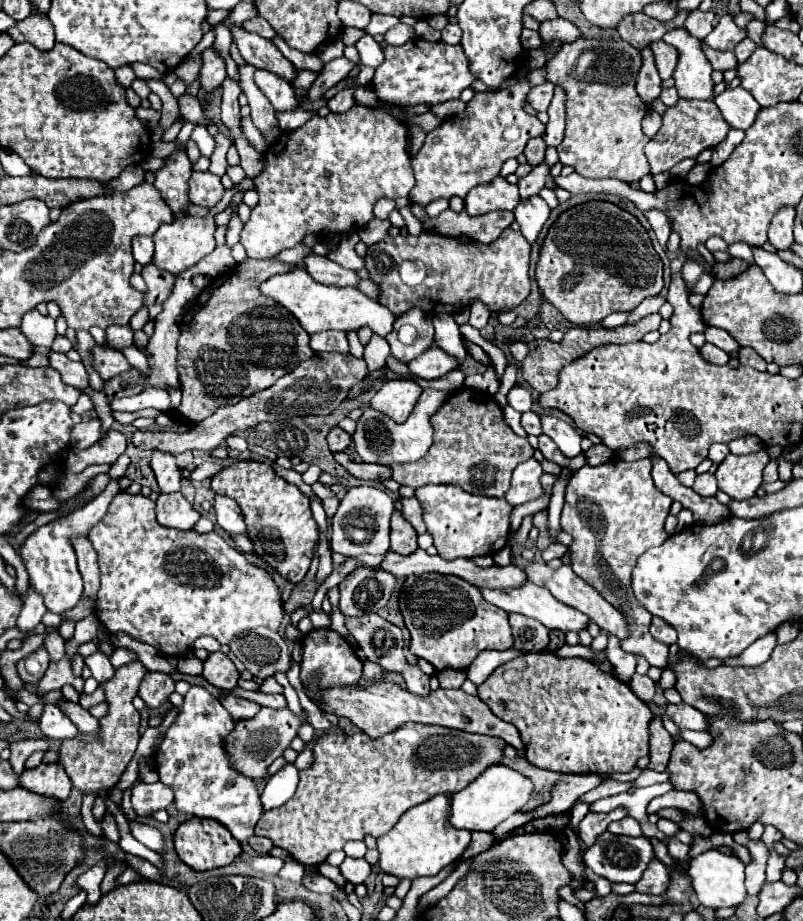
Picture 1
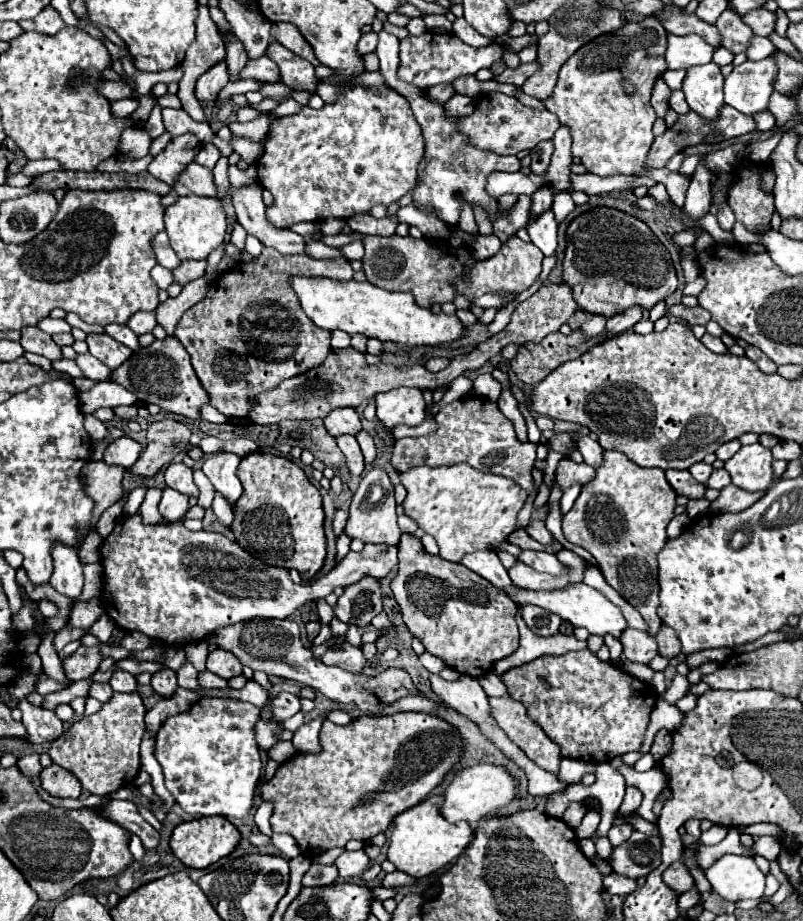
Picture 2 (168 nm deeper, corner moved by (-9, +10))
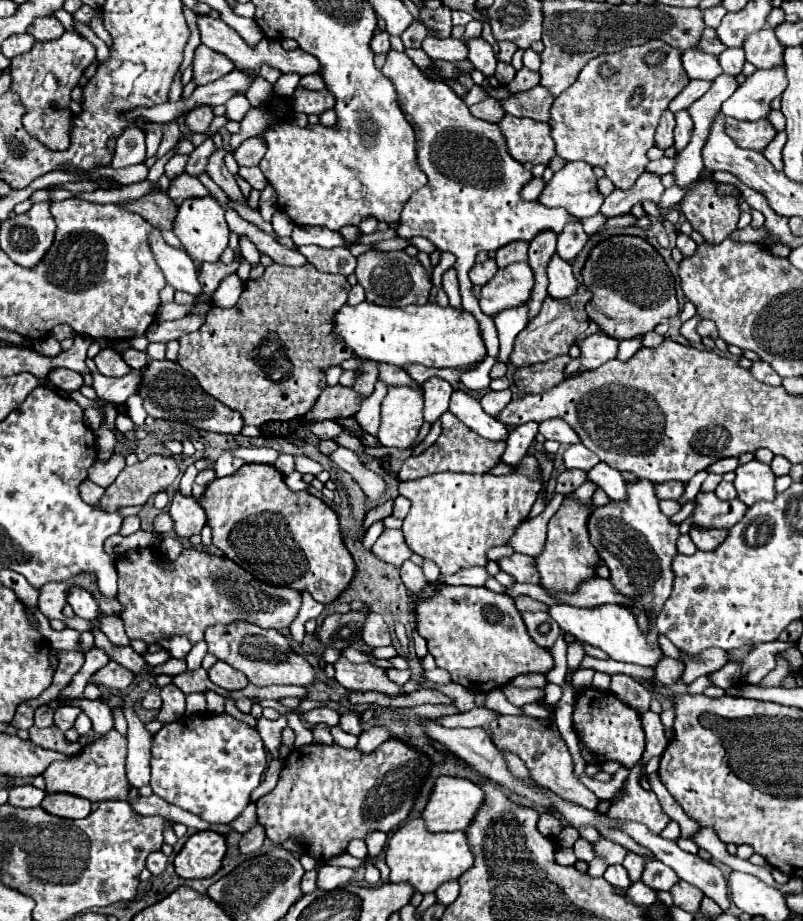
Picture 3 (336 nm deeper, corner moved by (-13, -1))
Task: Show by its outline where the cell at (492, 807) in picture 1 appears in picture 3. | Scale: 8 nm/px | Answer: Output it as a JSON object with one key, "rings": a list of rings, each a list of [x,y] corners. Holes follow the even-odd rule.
{"rings":[[[438,777],[422,813],[428,831],[466,831],[484,803],[484,791],[462,777]]]}

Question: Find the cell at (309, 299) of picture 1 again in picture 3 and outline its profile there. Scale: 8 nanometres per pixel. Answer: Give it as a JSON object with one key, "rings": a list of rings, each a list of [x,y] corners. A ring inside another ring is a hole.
{"rings":[[[362,301],[356,307],[348,303],[334,315],[334,335],[340,337],[356,355],[376,363],[424,365],[424,367],[470,367],[486,357],[478,321],[468,311],[440,305],[382,307]]]}

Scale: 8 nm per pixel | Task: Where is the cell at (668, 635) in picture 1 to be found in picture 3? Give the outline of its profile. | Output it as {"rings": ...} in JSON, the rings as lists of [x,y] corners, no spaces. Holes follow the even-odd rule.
{"rings":[[[662,657],[658,663],[656,663],[656,679],[662,683],[662,685],[672,685],[674,681],[678,681],[682,677],[682,671],[684,671],[684,663],[680,659],[672,659],[672,657]]]}

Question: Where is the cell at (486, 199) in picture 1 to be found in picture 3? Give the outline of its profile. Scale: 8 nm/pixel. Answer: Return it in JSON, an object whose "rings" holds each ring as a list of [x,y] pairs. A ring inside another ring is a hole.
{"rings":[[[566,161],[542,189],[538,201],[546,207],[562,207],[584,219],[600,211],[604,197],[596,187],[596,175],[586,161]]]}

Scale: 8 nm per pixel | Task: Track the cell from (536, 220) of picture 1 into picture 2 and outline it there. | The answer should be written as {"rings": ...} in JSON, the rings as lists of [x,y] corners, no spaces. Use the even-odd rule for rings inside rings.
{"rings":[[[548,210],[542,216],[538,216],[538,220],[532,220],[526,226],[532,244],[536,244],[540,248],[540,252],[544,256],[552,256],[556,252],[558,246],[558,224],[554,220],[554,214]]]}

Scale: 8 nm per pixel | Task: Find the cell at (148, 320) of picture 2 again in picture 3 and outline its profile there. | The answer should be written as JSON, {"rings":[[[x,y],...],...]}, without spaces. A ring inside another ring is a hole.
{"rings":[[[192,315],[192,317],[182,317],[182,319],[176,319],[176,321],[162,321],[162,319],[156,319],[148,331],[146,331],[146,339],[150,343],[168,343],[172,339],[180,339],[184,333],[192,333],[196,331],[202,321],[204,321],[204,315]]]}

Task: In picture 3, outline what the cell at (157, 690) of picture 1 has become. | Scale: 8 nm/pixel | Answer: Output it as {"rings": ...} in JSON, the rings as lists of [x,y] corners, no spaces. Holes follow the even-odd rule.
{"rings":[[[166,685],[160,691],[162,707],[158,713],[160,723],[172,723],[174,719],[180,719],[186,711],[186,695],[176,685]]]}

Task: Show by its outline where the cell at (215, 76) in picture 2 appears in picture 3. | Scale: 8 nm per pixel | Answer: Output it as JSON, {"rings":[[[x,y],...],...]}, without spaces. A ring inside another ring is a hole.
{"rings":[[[202,105],[202,107],[194,107],[194,109],[186,115],[186,125],[188,125],[192,131],[196,131],[196,133],[204,133],[204,131],[208,131],[212,119],[214,119],[212,107]]]}

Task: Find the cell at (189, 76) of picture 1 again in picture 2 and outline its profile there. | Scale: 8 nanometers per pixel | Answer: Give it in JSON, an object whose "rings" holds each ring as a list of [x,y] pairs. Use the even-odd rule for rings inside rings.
{"rings":[[[182,134],[168,142],[168,146],[154,156],[148,172],[166,184],[174,184],[178,172],[182,172],[198,154],[200,140],[194,134]]]}

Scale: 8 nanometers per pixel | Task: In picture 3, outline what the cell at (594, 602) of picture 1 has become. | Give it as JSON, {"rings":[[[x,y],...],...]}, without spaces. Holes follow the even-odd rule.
{"rings":[[[514,553],[512,557],[498,559],[498,565],[502,571],[514,575],[518,583],[536,583],[538,585],[538,571],[534,571],[534,557]]]}

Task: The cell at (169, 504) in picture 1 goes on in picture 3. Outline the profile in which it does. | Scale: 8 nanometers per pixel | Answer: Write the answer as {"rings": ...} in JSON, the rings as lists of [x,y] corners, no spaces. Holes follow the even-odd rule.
{"rings":[[[162,511],[156,519],[154,519],[154,531],[158,533],[170,533],[174,529],[174,521],[170,519],[168,511]]]}

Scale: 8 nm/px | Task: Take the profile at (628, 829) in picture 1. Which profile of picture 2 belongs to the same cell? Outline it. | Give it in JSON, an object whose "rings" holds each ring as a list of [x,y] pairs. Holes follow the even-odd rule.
{"rings":[[[622,822],[622,824],[616,824],[616,826],[610,828],[610,832],[608,832],[608,840],[610,840],[610,844],[616,848],[616,846],[624,844],[624,842],[630,838],[630,834],[632,834],[630,824]]]}

